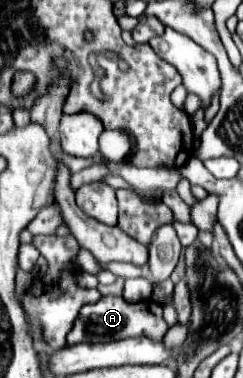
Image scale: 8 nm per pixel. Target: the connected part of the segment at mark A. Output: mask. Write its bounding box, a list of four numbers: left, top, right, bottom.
[67,297,167,343]

